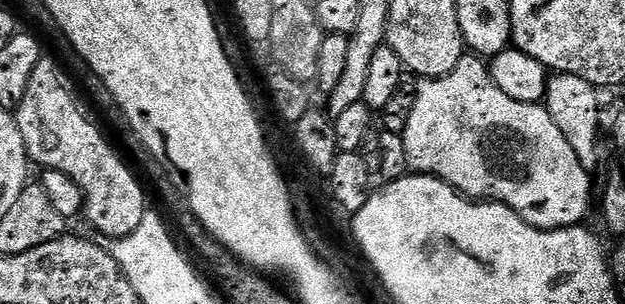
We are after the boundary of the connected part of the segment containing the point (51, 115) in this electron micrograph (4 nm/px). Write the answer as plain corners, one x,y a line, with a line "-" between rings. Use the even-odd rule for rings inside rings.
42,57
31,73
27,93
17,107
17,127
23,133
23,145
30,160
38,168
67,173
85,194
84,210
89,211
89,223
109,241
126,239
139,227
147,214
145,191
129,172
129,167
117,156
117,151
105,140
105,135
81,112
77,99
68,91
69,83
55,60

